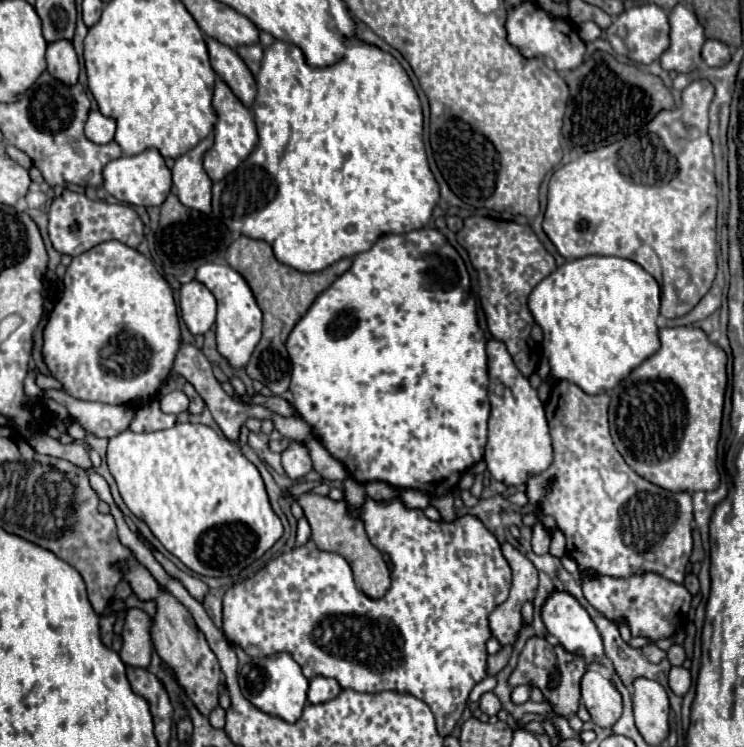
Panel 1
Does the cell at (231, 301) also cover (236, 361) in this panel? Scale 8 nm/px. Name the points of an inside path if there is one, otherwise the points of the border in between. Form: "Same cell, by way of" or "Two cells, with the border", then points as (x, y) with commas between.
Same cell, by way of (221, 324)

